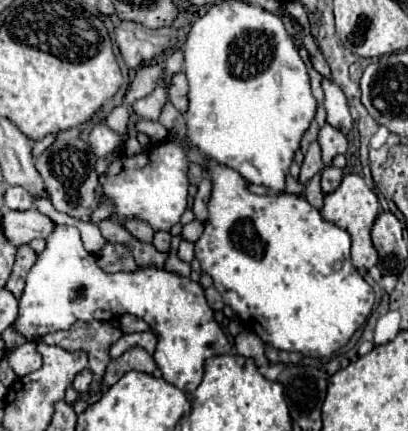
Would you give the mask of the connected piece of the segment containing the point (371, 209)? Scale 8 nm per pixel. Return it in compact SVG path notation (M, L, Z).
M359 174L343 176L339 188L325 196L325 206L321 210L321 216L325 220L333 222L335 226L349 232L349 236L351 236L351 262L355 264L357 270L369 270L371 266L377 264L377 252L375 252L375 246L373 246L371 234L369 234L377 214L379 214L379 200Z

